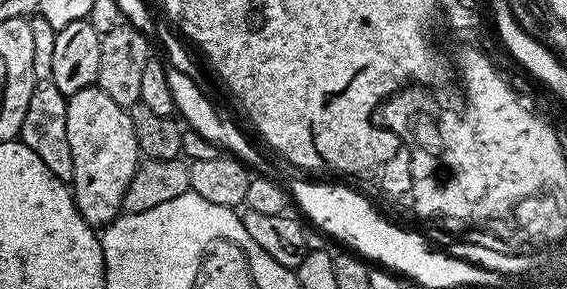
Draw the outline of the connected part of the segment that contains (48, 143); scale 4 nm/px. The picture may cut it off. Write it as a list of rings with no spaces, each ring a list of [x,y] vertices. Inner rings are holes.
[[[39,16],[33,17],[31,23],[34,32],[34,80],[36,83],[18,138],[26,144],[26,148],[30,148],[30,152],[35,152],[42,159],[42,164],[46,164],[46,168],[50,168],[54,176],[71,183],[74,160],[70,156],[70,140],[66,140],[68,98],[62,92],[58,92],[58,84],[54,84],[52,79],[54,40],[57,30],[50,28],[50,24],[46,24],[46,20]]]

